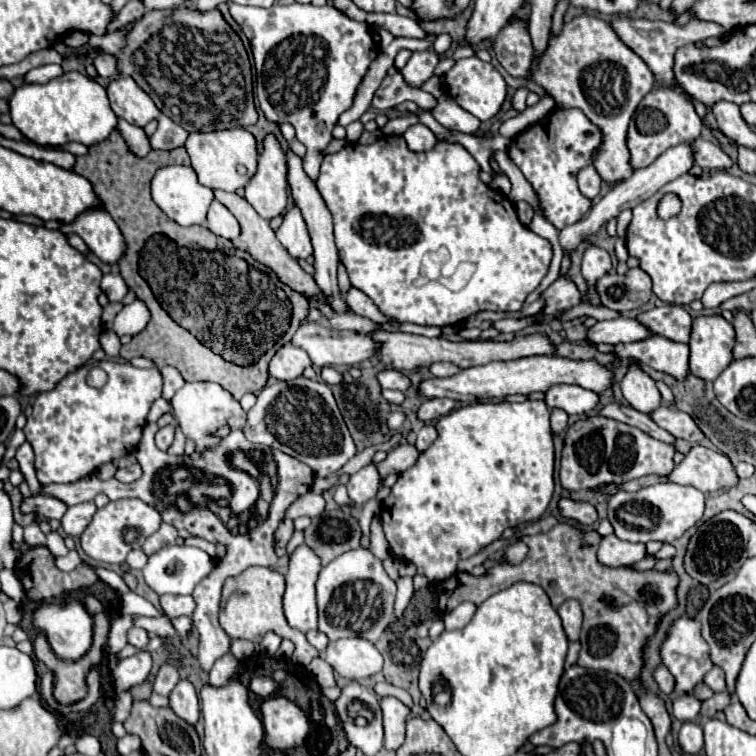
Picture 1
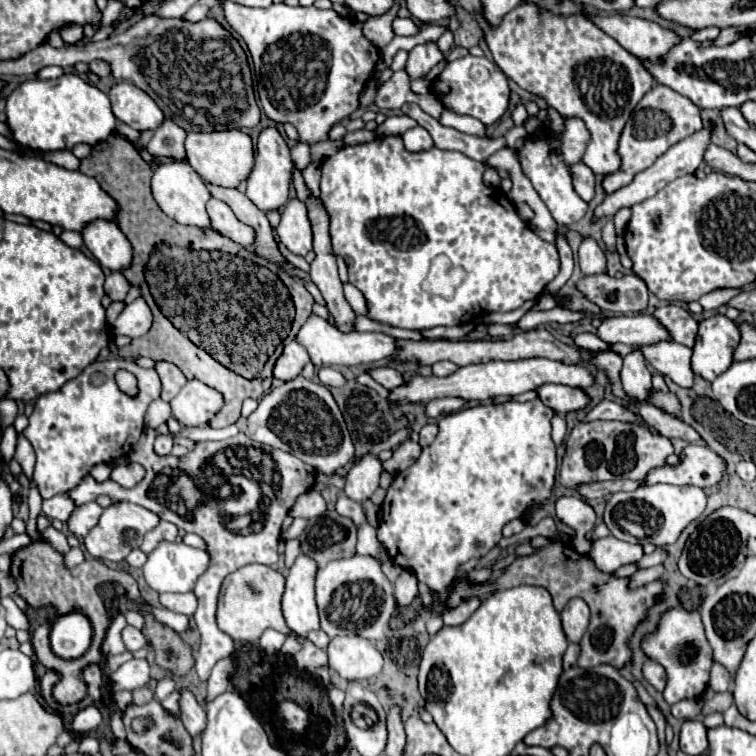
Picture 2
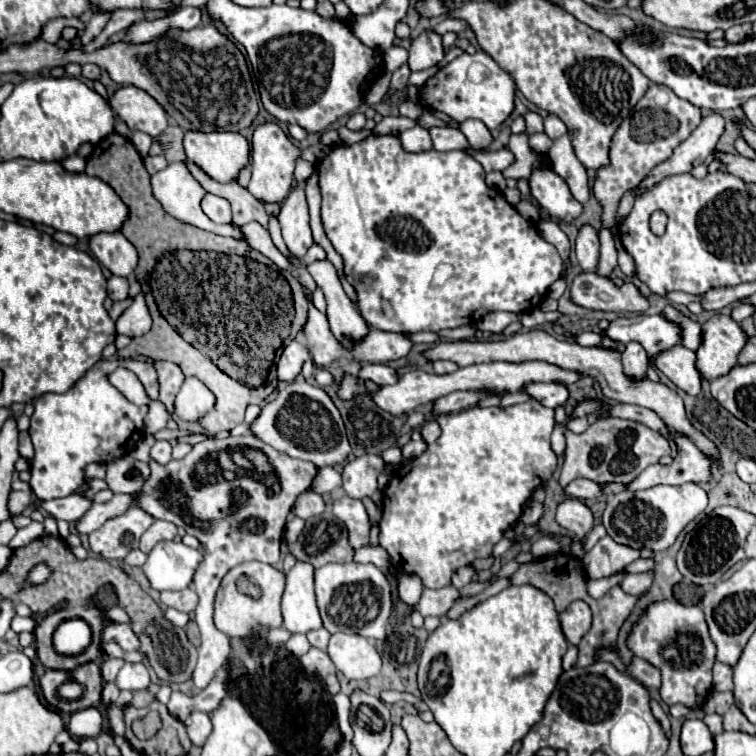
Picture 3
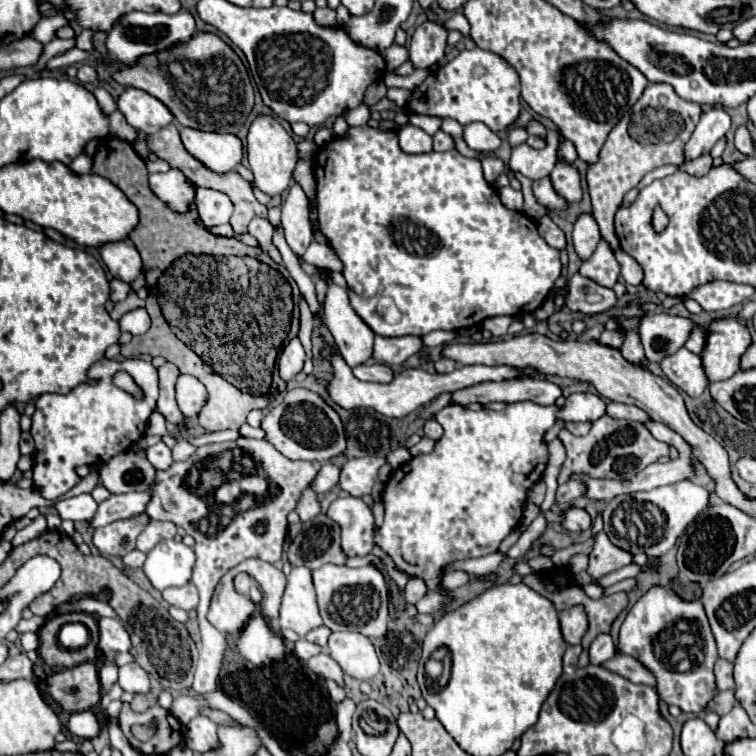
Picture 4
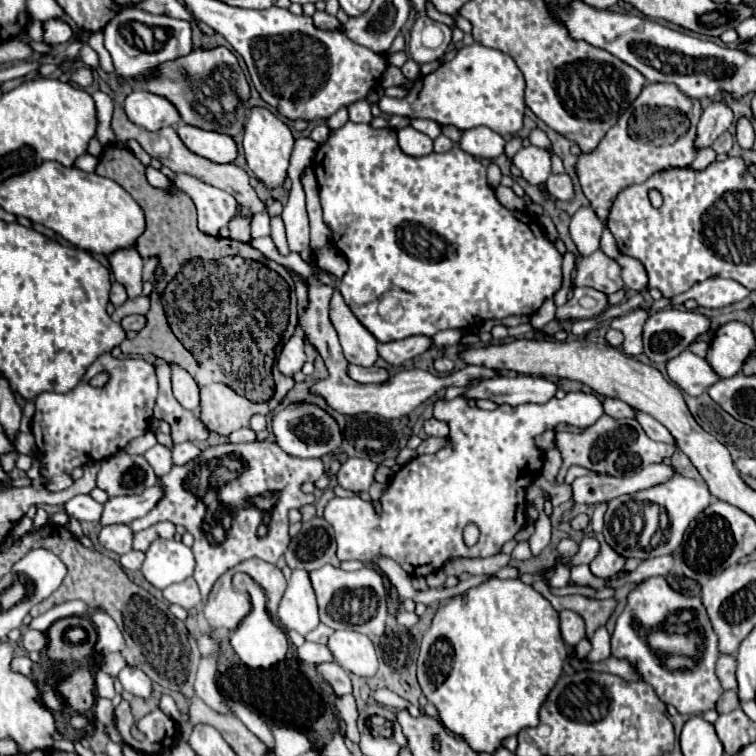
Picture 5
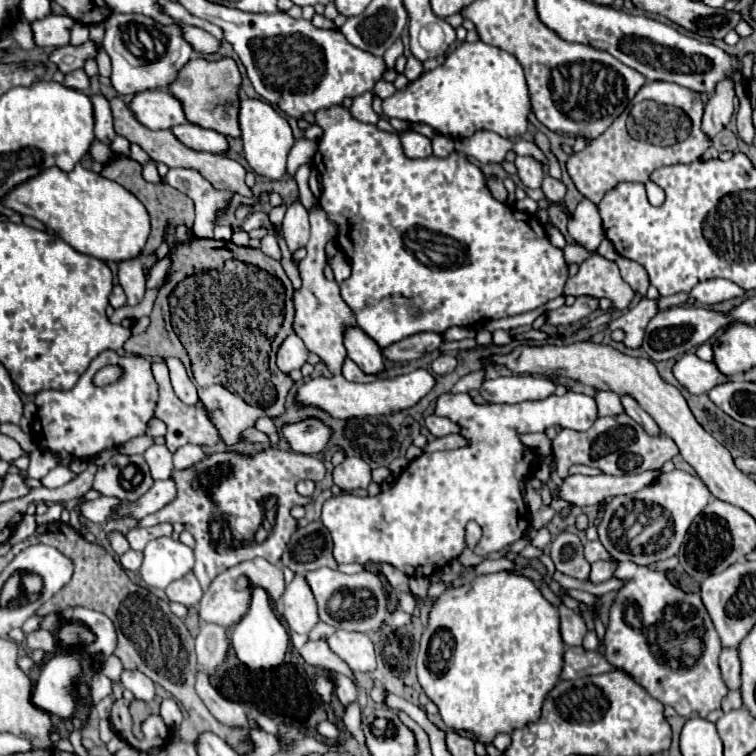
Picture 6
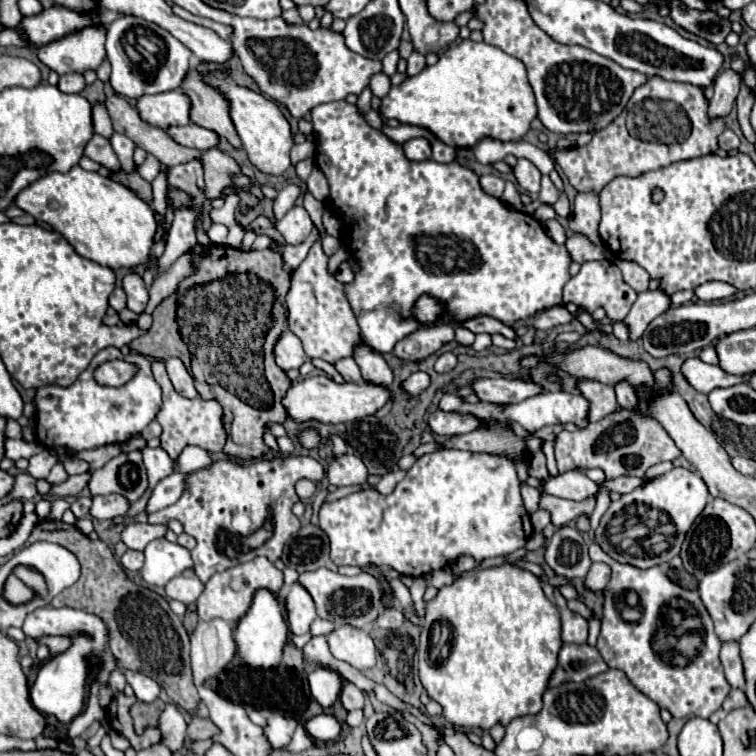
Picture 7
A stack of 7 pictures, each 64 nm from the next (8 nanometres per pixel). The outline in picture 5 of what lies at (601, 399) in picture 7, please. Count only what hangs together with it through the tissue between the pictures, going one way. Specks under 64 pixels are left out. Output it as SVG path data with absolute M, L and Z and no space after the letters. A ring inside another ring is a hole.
M606 398L604 400L604 412L612 418L634 418L634 408L620 402L620 400L612 400L612 398Z

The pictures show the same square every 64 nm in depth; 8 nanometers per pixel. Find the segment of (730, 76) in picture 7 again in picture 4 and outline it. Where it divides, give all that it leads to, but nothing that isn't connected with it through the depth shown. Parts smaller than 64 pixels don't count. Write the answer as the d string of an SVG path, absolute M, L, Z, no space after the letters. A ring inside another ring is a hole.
M710 108L702 114L692 138L684 146L684 162L708 154L712 146L728 132L730 116L722 108Z

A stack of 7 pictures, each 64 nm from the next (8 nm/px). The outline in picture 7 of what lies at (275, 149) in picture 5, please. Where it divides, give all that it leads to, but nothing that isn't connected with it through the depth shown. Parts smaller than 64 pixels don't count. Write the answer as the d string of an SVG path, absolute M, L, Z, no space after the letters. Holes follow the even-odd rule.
M198 64L196 68L204 74L208 84L216 86L230 100L230 116L232 116L238 136L242 138L242 146L248 154L248 160L264 174L272 174L272 176L282 174L290 166L290 148L292 148L294 140L290 134L290 124L282 116L278 104L274 100L268 100L260 92L254 92L250 88L242 88L242 86L230 84L224 78L218 78L216 74L210 72L210 68L206 64Z

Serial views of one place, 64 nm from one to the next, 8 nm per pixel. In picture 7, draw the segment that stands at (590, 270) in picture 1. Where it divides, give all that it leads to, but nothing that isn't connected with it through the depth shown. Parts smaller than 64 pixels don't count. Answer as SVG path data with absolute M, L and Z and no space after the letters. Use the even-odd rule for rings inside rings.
M580 192L574 202L574 210L570 216L570 230L574 234L586 236L594 244L602 244L602 238L598 234L598 224L600 224L600 206L598 206L598 196L592 192Z

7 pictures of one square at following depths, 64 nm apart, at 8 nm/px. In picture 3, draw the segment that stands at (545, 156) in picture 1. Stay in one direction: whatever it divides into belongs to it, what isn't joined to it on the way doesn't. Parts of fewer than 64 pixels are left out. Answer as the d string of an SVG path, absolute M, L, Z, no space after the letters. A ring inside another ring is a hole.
M540 156L540 168L532 170L528 182L534 198L548 210L552 218L572 222L582 214L582 204L572 196L566 180L550 168L544 156Z

